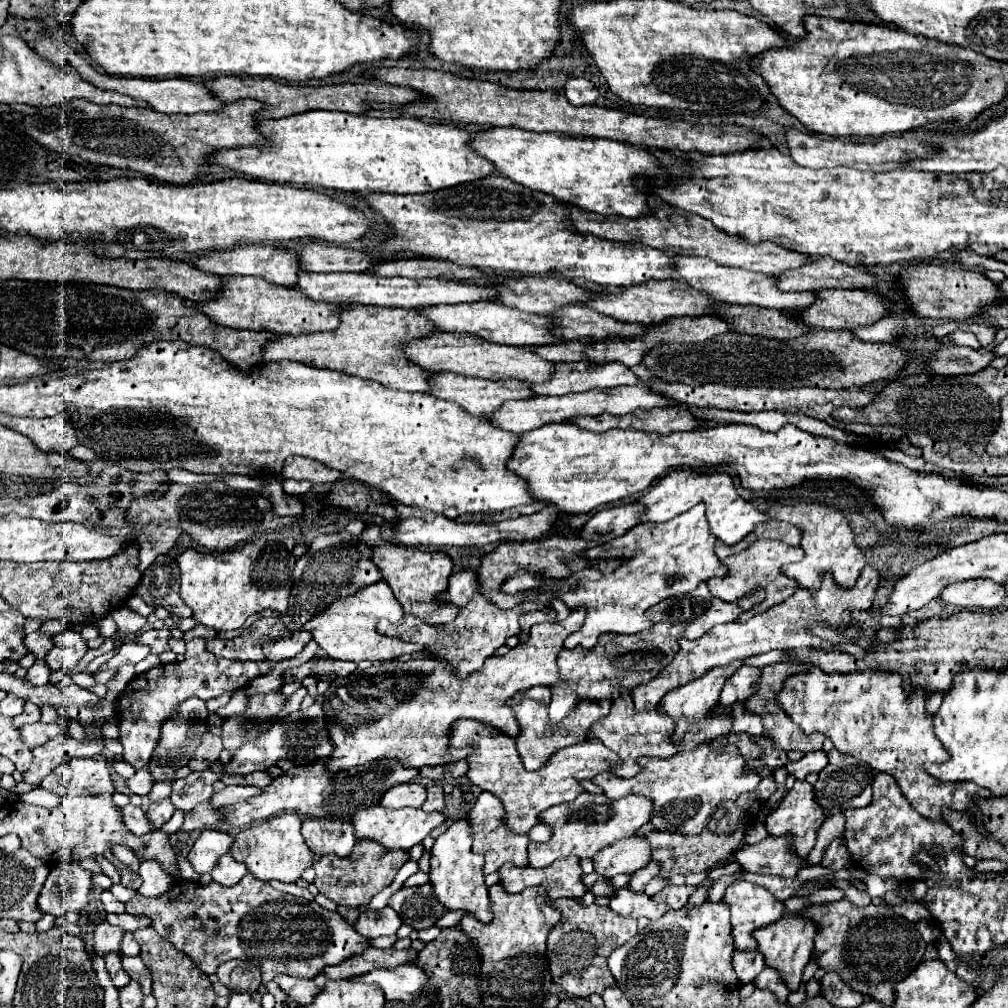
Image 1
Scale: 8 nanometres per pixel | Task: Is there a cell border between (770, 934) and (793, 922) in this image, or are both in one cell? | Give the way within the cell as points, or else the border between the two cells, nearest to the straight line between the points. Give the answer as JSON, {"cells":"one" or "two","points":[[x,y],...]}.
{"cells":"one","points":[[768,931]]}

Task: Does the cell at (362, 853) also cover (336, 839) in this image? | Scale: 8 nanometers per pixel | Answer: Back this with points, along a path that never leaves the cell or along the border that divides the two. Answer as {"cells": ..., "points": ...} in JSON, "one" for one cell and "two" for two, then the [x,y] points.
{"cells":"two","points":[[316,857],[329,854],[334,854],[340,857],[348,857],[348,855],[352,852],[352,849],[356,846],[357,839]]}

